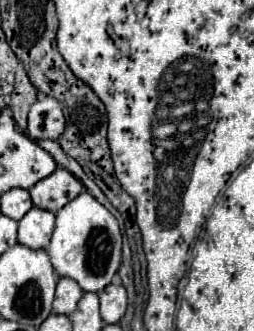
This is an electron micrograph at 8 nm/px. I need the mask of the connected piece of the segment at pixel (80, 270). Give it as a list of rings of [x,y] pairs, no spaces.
[[[87,190],[57,210],[55,216],[57,224],[49,244],[49,256],[55,272],[77,280],[85,292],[101,292],[107,284],[111,284],[111,278],[121,264],[121,230],[117,218]]]

